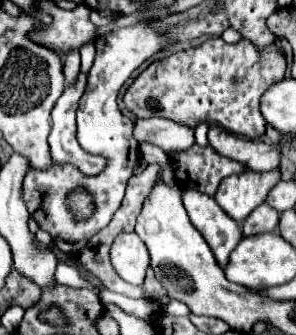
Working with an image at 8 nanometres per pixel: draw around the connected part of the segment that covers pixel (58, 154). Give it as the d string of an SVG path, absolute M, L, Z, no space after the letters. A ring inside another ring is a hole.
M80 72L76 82L66 86L62 96L52 108L52 132L48 136L50 152L56 162L72 162L78 166L86 176L100 174L106 168L104 156L88 154L80 148L76 140L76 118L74 112L78 108L78 100L84 94L88 74Z

